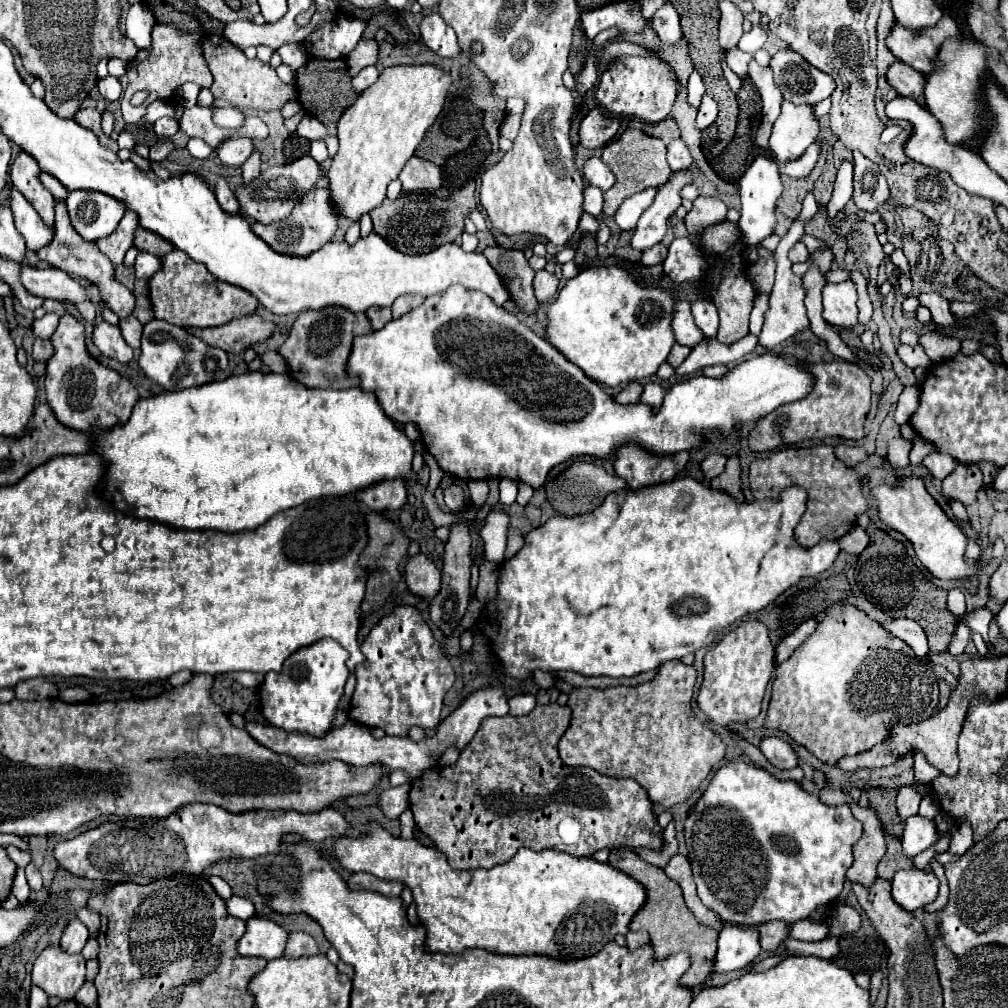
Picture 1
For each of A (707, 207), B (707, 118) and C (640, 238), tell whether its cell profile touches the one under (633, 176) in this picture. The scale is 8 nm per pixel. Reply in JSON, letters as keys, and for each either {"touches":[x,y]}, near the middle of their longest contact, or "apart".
{"A":"apart","B":"apart","C":{"touches":[667,180]}}

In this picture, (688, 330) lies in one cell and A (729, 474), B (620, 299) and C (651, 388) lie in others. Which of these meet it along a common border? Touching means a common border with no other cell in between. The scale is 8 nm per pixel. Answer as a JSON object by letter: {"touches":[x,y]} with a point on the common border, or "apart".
{"A":"apart","B":{"touches":[671,323]},"C":"apart"}

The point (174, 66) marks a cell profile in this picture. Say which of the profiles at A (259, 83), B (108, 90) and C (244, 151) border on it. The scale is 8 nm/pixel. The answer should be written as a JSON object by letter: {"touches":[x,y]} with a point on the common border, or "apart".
{"A":{"touches":[206,62]},"B":{"touches":[121,95]},"C":"apart"}

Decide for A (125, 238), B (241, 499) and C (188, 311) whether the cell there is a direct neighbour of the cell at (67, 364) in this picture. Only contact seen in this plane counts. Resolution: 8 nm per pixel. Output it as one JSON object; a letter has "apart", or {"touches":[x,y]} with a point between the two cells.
{"A":"apart","B":{"touches":[117,426]},"C":"apart"}

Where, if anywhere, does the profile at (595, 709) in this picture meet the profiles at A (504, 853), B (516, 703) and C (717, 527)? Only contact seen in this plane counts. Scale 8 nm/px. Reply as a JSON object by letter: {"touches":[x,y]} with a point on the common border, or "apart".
{"A":{"touches":[592,767]},"B":"apart","C":{"touches":[665,662]}}

